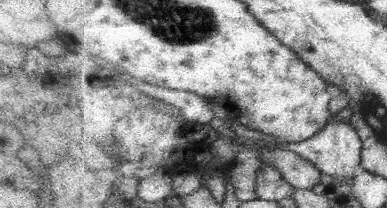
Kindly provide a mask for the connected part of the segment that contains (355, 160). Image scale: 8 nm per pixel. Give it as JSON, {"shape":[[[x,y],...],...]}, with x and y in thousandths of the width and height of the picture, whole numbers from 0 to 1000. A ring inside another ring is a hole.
{"shape":[[[855,553],[845,606],[801,673],[755,692],[726,688],[721,707],[773,736],[793,774],[811,784],[835,837],[866,851],[917,851],[935,813],[935,697],[933,654],[922,639],[922,620],[902,596],[899,577],[879,582]]]}

